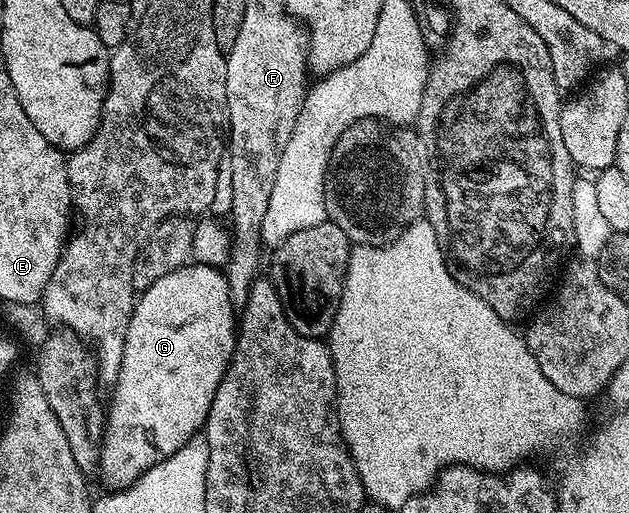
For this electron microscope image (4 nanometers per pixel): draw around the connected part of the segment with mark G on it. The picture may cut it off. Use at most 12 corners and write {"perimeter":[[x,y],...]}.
{"perimeter":[[223,269],[135,299],[99,477],[137,482],[203,431],[236,350]]}

